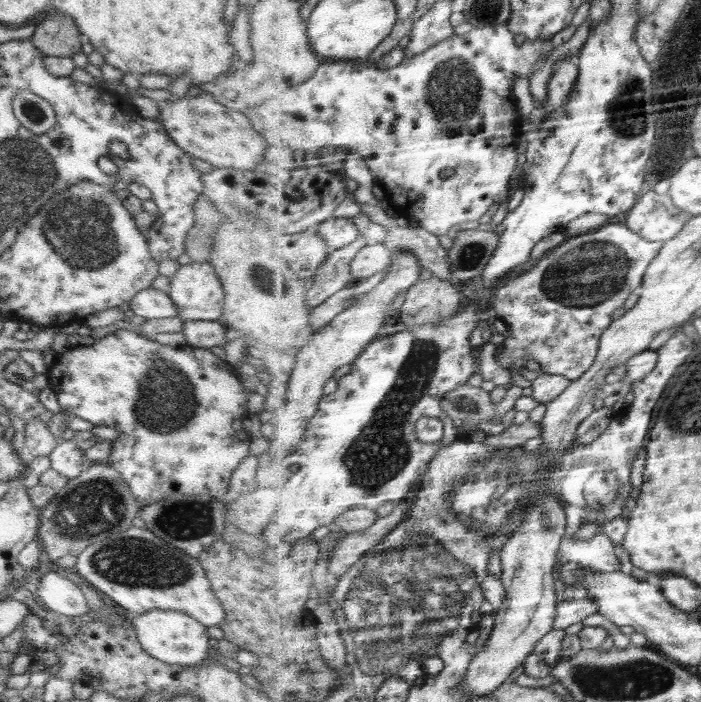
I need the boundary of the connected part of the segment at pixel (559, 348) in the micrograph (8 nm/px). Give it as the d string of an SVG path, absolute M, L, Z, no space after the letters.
M626 222L607 224L597 231L566 240L513 280L504 281L495 290L493 306L497 311L496 318L506 323L512 334L497 349L498 364L510 370L520 360L532 357L541 364L543 373L566 376L568 380L578 382L596 364L600 345L605 333L611 329L616 310L627 304L636 288L641 288L651 264L665 244L664 241L652 242L644 238Z

